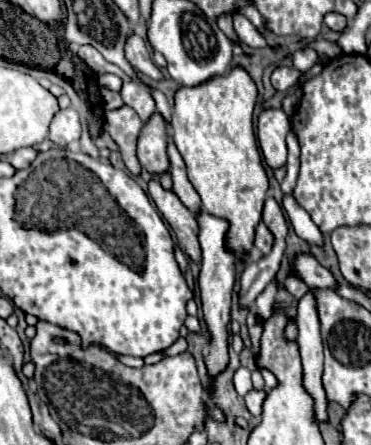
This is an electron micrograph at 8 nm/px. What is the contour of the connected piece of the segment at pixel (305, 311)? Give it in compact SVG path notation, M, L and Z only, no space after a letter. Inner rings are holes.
M311 292L301 296L297 304L297 342L303 362L303 384L307 392L315 398L315 418L317 422L327 420L327 398L321 384L323 374L323 340L319 328L317 302Z

